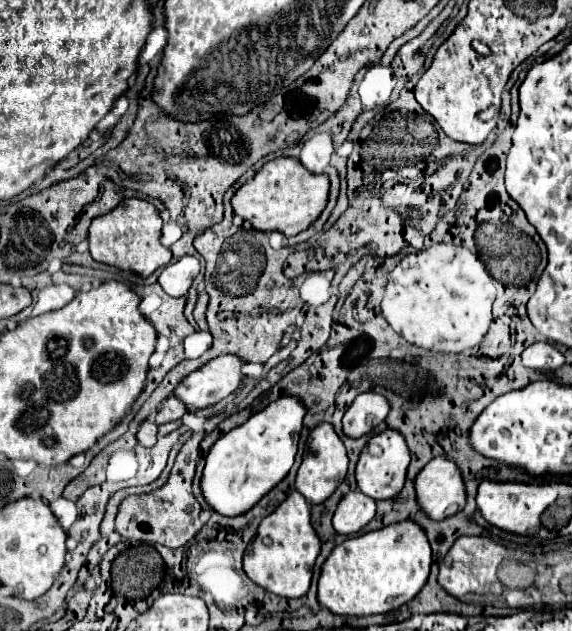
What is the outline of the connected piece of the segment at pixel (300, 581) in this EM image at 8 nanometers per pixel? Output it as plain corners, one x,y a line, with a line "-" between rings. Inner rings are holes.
292,492
270,516
266,516
244,554
244,572
258,586
284,598
300,598
308,592
312,568
320,554
320,538
310,522
310,504
300,492

